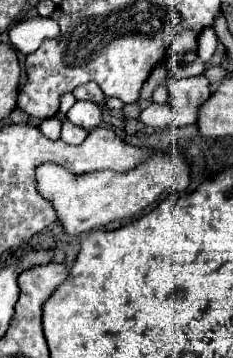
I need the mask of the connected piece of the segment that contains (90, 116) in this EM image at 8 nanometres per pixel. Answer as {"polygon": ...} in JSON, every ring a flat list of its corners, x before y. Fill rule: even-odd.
{"polygon":[[76,101,66,117,70,123,90,131,90,129,98,127,102,121,102,107,92,101]]}

